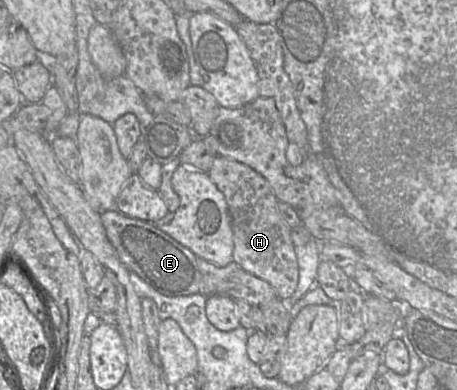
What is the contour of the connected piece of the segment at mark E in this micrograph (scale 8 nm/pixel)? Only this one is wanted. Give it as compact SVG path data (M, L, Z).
M116 209L101 213L101 222L119 261L130 275L135 275L147 286L165 296L182 296L199 292L201 273L197 256L189 248L155 227L153 223L126 216Z

